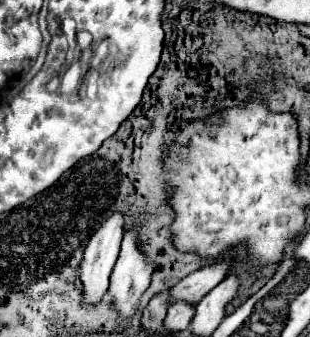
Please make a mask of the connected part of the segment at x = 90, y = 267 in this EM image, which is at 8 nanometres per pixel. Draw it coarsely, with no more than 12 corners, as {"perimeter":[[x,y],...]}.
{"perimeter":[[110,215],[84,251],[86,305],[98,305],[120,253],[122,217]]}

